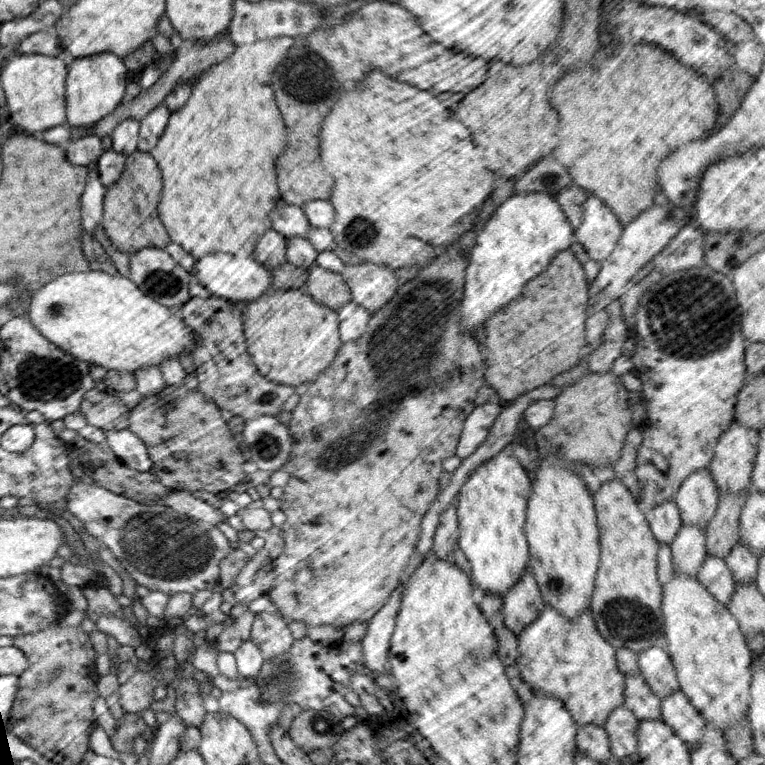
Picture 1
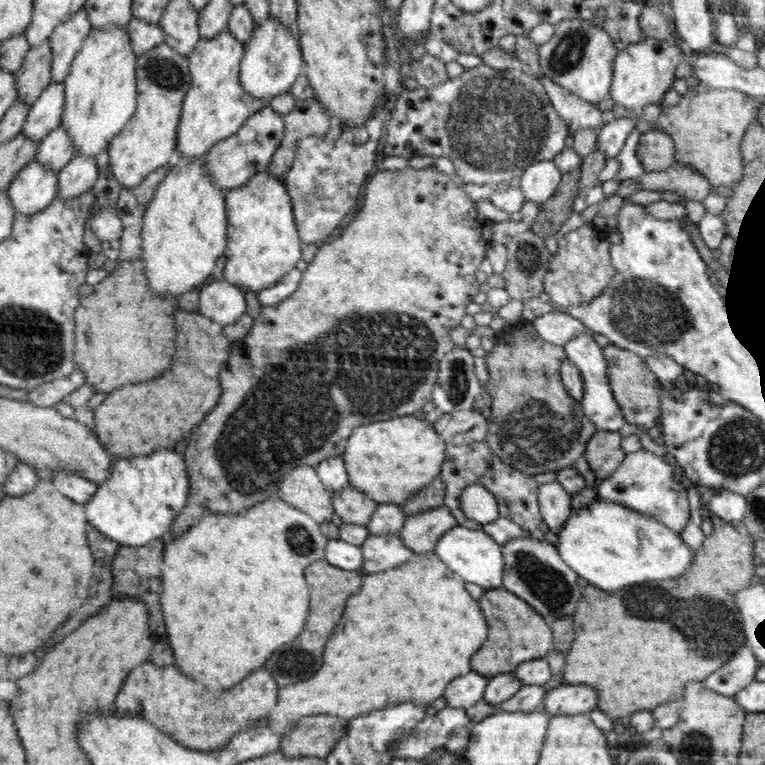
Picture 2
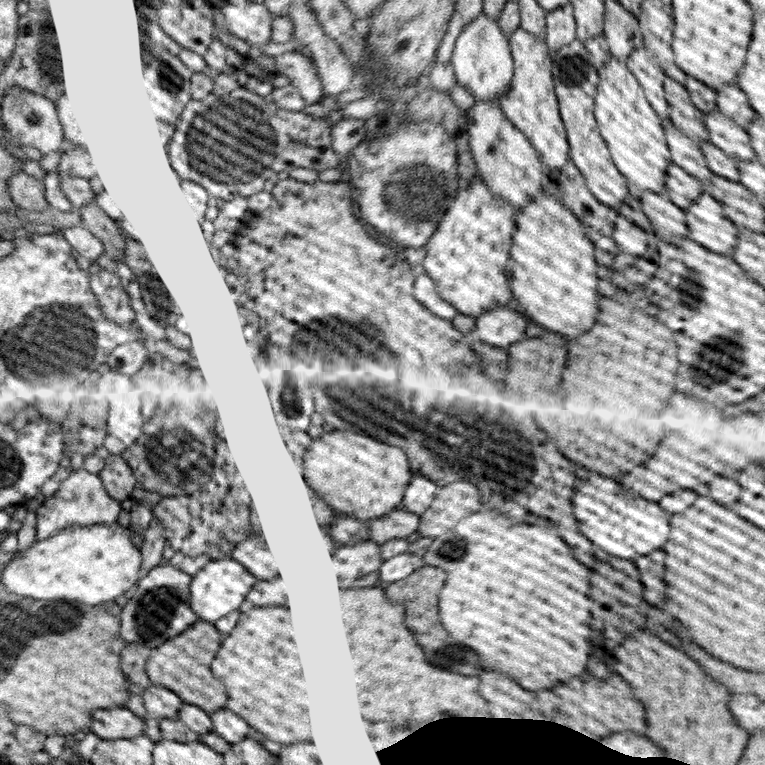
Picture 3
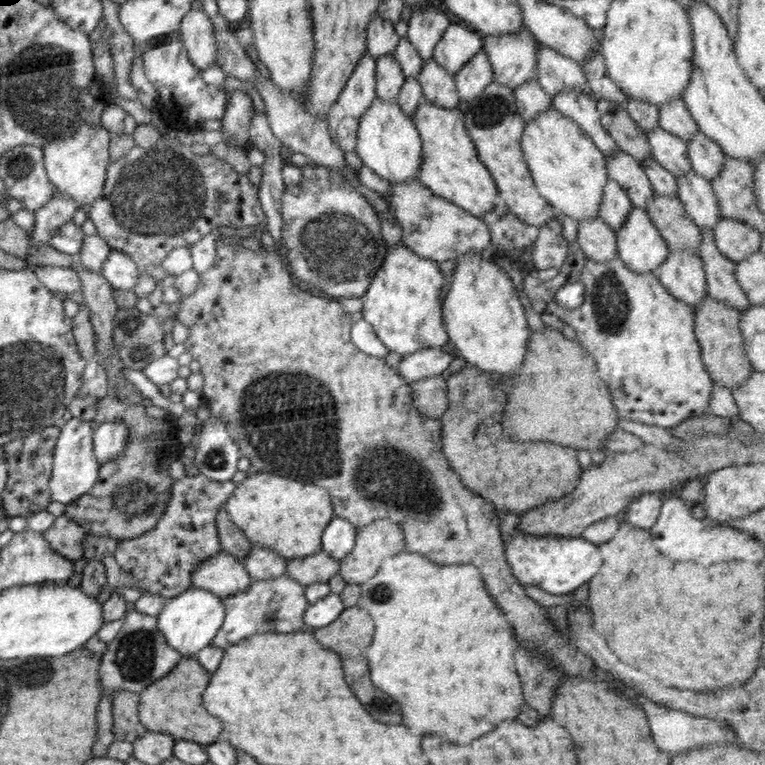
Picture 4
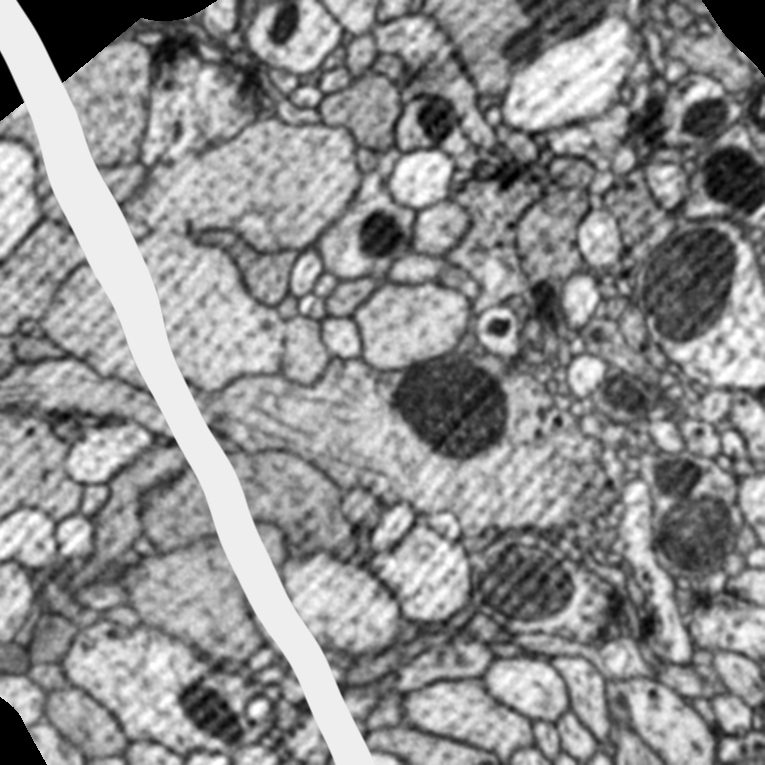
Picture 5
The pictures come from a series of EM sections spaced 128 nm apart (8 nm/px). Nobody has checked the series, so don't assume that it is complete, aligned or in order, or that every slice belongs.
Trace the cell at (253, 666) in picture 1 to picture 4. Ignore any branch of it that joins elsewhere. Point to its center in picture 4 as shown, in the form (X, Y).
(119, 271)

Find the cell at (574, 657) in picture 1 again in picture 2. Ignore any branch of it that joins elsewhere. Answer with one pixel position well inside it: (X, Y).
(214, 107)

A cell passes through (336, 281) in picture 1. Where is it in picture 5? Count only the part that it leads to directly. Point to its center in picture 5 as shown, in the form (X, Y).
(340, 303)

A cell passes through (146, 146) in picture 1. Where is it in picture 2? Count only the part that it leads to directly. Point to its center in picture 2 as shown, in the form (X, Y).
(461, 694)

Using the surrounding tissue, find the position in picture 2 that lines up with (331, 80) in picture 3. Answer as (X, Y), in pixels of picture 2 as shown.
(395, 69)

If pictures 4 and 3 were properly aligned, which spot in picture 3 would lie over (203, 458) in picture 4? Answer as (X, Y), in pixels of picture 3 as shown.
(279, 405)

